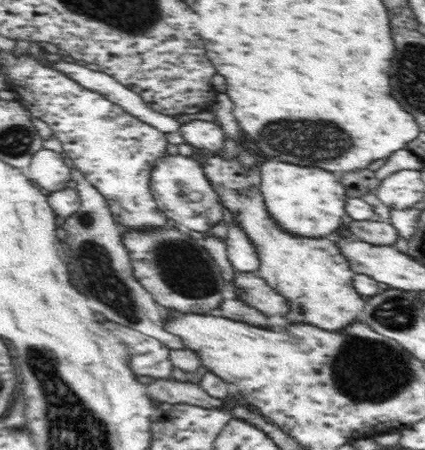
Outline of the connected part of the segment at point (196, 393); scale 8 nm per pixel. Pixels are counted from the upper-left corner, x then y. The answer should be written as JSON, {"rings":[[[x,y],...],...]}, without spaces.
{"rings":[[[153,379],[152,383],[145,385],[149,398],[170,403],[187,403],[198,405],[205,409],[217,409],[223,407],[223,400],[211,397],[198,384],[180,382],[171,379]]]}

